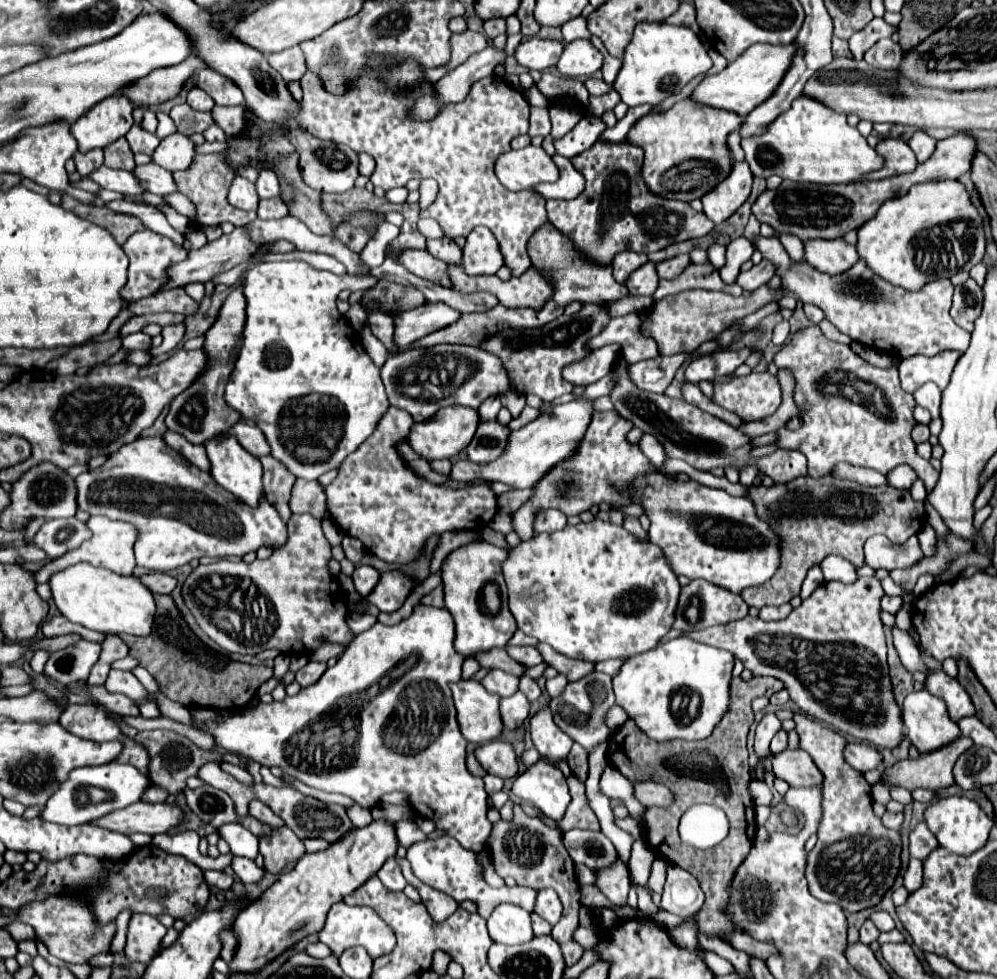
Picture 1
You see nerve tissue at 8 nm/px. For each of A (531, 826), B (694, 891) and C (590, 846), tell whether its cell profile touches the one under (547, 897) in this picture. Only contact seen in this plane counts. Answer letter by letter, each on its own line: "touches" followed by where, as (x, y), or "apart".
A: touches (558, 899)
B: apart
C: apart

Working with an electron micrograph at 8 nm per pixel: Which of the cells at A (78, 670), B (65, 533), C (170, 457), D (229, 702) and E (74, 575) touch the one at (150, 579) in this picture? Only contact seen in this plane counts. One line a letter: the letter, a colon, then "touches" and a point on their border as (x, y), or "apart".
A: apart
B: apart
C: touches (159, 571)
D: touches (161, 593)
E: touches (144, 584)

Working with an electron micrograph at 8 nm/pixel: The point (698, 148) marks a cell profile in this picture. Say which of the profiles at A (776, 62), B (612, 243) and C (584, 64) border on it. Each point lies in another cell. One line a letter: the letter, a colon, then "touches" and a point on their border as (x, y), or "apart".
A: touches (717, 107)
B: touches (644, 180)
C: apart

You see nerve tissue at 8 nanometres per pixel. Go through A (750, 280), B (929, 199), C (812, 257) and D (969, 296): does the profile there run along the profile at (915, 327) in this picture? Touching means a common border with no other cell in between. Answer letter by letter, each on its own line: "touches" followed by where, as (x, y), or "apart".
A: touches (772, 263)
B: touches (893, 283)
C: touches (829, 273)
D: touches (952, 316)

